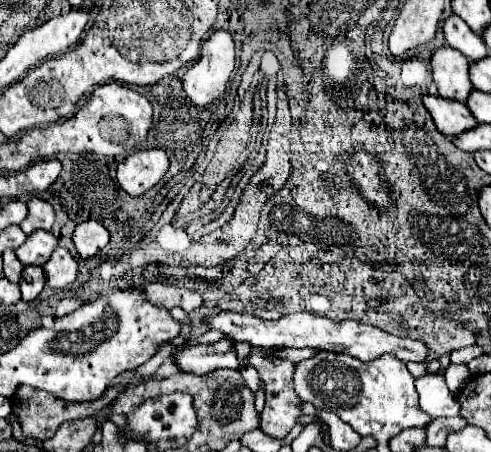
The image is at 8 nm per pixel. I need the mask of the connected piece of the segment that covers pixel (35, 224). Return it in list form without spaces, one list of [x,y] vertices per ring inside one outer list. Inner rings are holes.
[[[31,198],[27,202],[29,206],[29,214],[27,218],[19,224],[21,230],[25,234],[31,234],[35,230],[51,230],[53,222],[55,222],[55,212],[53,212],[53,206],[45,200],[39,200],[39,198]]]

